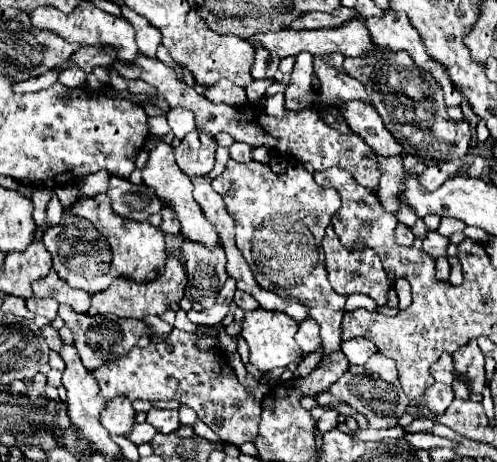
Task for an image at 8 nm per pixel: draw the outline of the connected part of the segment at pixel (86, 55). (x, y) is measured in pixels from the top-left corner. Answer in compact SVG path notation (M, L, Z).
M95 45L95 47L79 47L77 53L73 55L73 61L83 71L89 73L97 65L109 67L109 63L113 63L113 55L115 55L115 49L101 49L99 45Z

